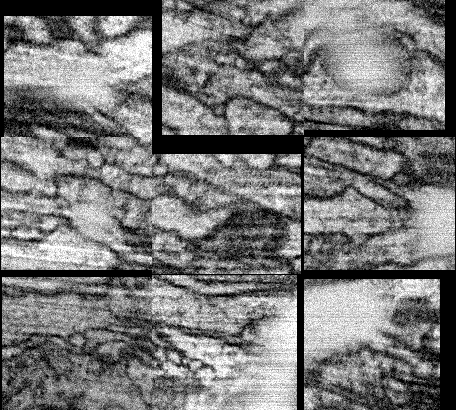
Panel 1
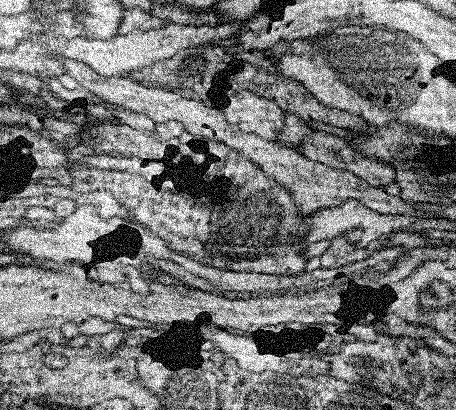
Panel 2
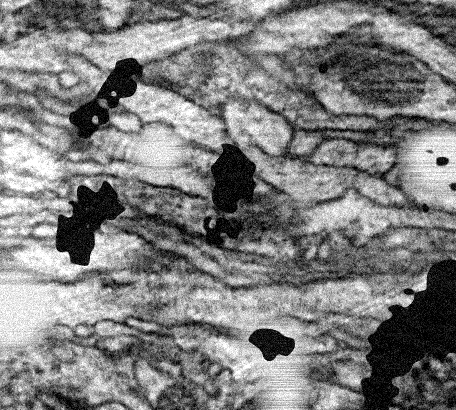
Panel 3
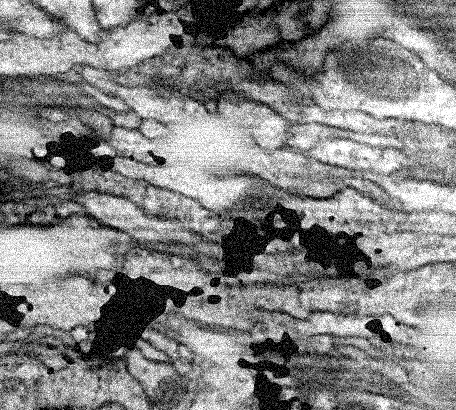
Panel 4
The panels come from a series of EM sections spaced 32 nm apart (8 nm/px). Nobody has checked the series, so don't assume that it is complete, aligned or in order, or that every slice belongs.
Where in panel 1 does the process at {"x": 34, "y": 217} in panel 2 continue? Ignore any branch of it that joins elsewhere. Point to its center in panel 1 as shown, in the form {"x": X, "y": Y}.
{"x": 32, "y": 233}

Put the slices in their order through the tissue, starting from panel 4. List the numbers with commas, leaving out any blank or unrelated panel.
4, 1, 3, 2

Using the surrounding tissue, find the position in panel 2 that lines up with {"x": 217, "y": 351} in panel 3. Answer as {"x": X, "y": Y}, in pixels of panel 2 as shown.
{"x": 221, "y": 343}

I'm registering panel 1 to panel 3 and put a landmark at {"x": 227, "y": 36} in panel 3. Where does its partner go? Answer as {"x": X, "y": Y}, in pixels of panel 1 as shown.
{"x": 230, "y": 36}

